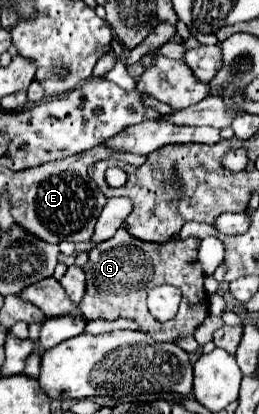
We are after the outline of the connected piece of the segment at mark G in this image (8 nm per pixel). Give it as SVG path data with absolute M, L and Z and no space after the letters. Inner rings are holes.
M119 227L117 233L97 243L89 251L89 261L83 267L87 273L87 291L83 301L79 303L79 309L85 319L129 319L139 325L139 331L149 333L155 341L175 341L187 335L193 335L195 329L203 323L203 319L209 315L209 299L207 291L203 287L203 267L197 261L199 251L199 239L181 239L173 237L165 243L145 243L141 239L133 239L125 227ZM157 285L173 285L181 289L181 305L177 315L171 321L159 323L149 311L147 311L147 293L149 289Z

